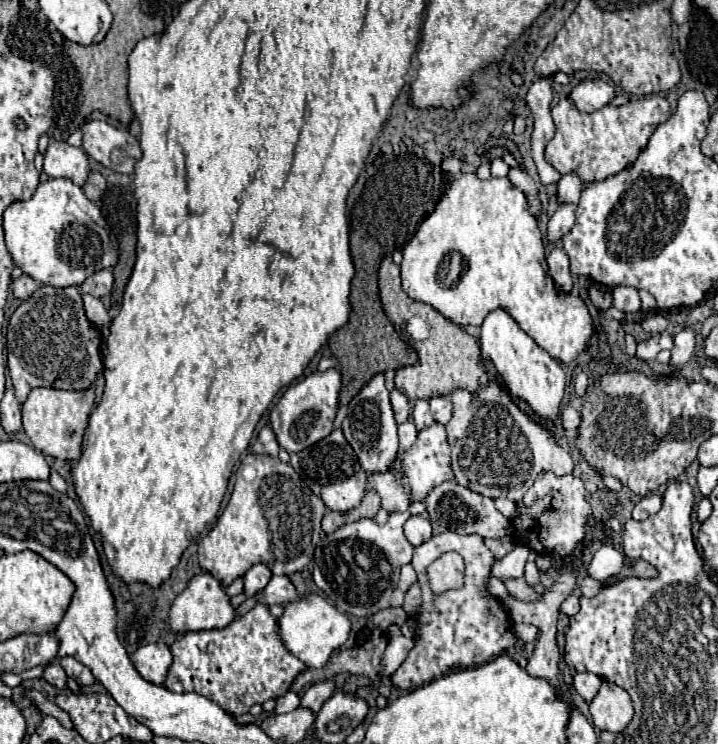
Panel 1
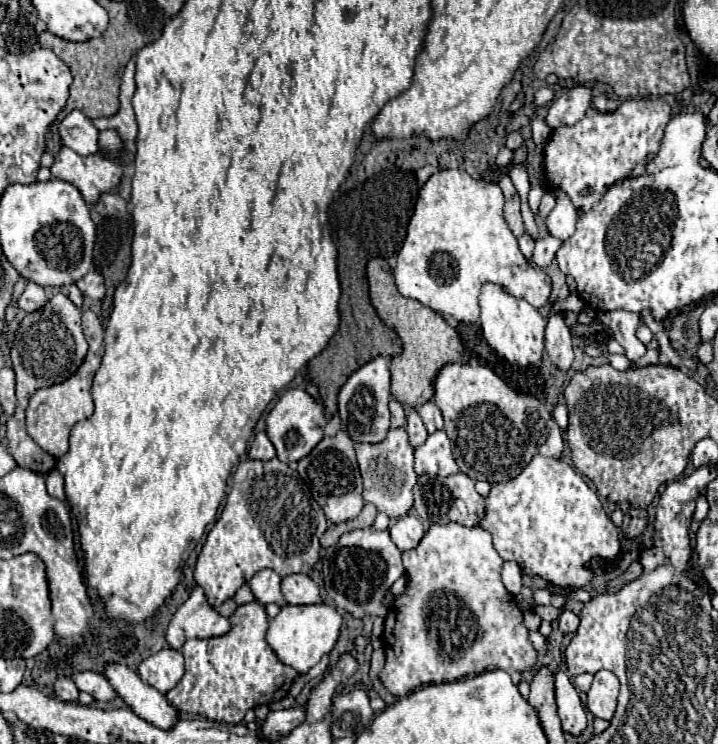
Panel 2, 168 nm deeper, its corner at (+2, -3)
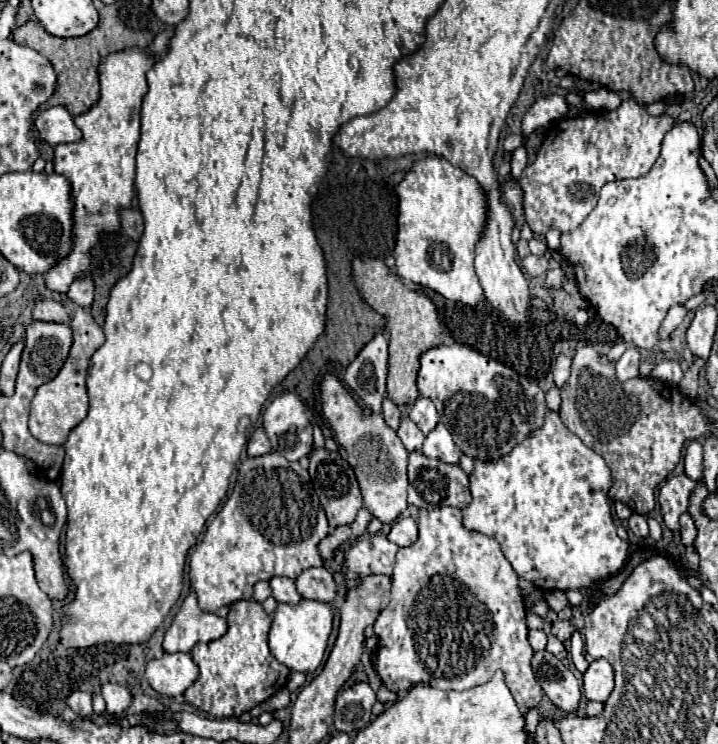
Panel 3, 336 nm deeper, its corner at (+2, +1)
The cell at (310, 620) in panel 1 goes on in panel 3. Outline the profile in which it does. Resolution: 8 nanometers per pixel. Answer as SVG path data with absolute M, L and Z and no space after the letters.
M302 599L296 605L280 603L274 613L272 629L268 637L270 653L292 671L312 673L322 663L322 657L324 657L324 651L328 647L328 639L332 633L332 623L334 623L334 611L328 603L310 601L310 599Z

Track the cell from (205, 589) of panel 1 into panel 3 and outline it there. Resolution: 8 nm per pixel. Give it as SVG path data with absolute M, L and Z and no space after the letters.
M190 591L178 615L174 617L170 629L166 631L164 651L166 653L176 653L176 651L190 653L190 649L198 641L206 643L206 641L218 639L226 633L226 629L228 629L226 619L200 609L196 593Z

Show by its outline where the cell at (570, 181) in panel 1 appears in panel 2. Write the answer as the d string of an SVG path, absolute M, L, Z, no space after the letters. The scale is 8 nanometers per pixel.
M558 193L558 203L552 209L552 213L548 215L546 225L548 225L548 233L562 241L574 233L576 213L574 213L574 205L570 205L570 201L566 201L564 193Z

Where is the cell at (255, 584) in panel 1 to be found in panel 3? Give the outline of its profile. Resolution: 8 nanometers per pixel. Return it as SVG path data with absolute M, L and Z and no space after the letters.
M272 577L268 583L270 583L270 589L272 589L272 597L278 603L298 603L302 599L296 591L294 581L288 579L288 577Z

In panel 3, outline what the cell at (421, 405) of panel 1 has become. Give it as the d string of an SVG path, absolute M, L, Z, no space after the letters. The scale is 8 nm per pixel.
M410 417L402 419L396 433L398 433L398 437L402 439L402 443L408 451L416 451L424 443L424 433L418 429L418 425L414 425L414 421L410 421Z

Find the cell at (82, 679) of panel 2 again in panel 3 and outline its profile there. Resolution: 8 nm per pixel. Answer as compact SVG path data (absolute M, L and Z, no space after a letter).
M106 683L102 685L102 697L106 701L106 711L110 715L120 715L128 705L130 705L130 691L124 687L124 685L118 685L118 683Z

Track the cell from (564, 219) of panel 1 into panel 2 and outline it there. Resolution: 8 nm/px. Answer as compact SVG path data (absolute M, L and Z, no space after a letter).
M546 235L544 239L538 239L536 247L534 247L534 255L532 255L534 265L538 265L540 269L546 269L552 263L560 245L562 245L562 241L556 237L550 237L550 235Z

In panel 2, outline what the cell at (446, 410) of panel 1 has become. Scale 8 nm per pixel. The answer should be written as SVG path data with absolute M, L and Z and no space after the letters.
M428 401L428 403L420 405L420 407L418 407L418 413L420 413L420 417L422 417L428 433L434 433L434 431L442 429L442 425L444 425L442 413L440 413L440 409L434 405L434 401Z

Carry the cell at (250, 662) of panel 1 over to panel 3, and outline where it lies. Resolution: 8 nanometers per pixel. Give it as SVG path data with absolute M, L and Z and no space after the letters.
M254 599L236 601L230 605L228 631L220 639L210 643L196 643L192 649L192 659L200 667L200 675L184 691L184 699L196 709L204 711L208 717L230 719L240 717L254 705L270 699L274 693L286 687L290 669L278 663L268 649L268 631L272 617Z

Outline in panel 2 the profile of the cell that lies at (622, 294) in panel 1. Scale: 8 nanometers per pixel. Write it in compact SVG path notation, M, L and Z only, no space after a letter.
M626 310L599 311L597 317L612 329L614 339L624 347L624 355L630 361L638 361L642 355L646 355L646 345L636 337L636 329L640 325L640 317L636 313L626 313Z

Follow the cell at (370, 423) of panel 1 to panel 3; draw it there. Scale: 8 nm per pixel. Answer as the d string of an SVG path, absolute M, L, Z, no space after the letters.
M380 333L348 365L344 383L366 409L370 409L372 413L380 413L382 401L386 397L386 375L388 339Z

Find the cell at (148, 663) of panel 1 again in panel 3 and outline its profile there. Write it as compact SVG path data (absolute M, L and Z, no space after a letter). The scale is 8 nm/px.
M164 653L146 665L146 679L160 695L182 695L198 677L198 665L188 653Z

